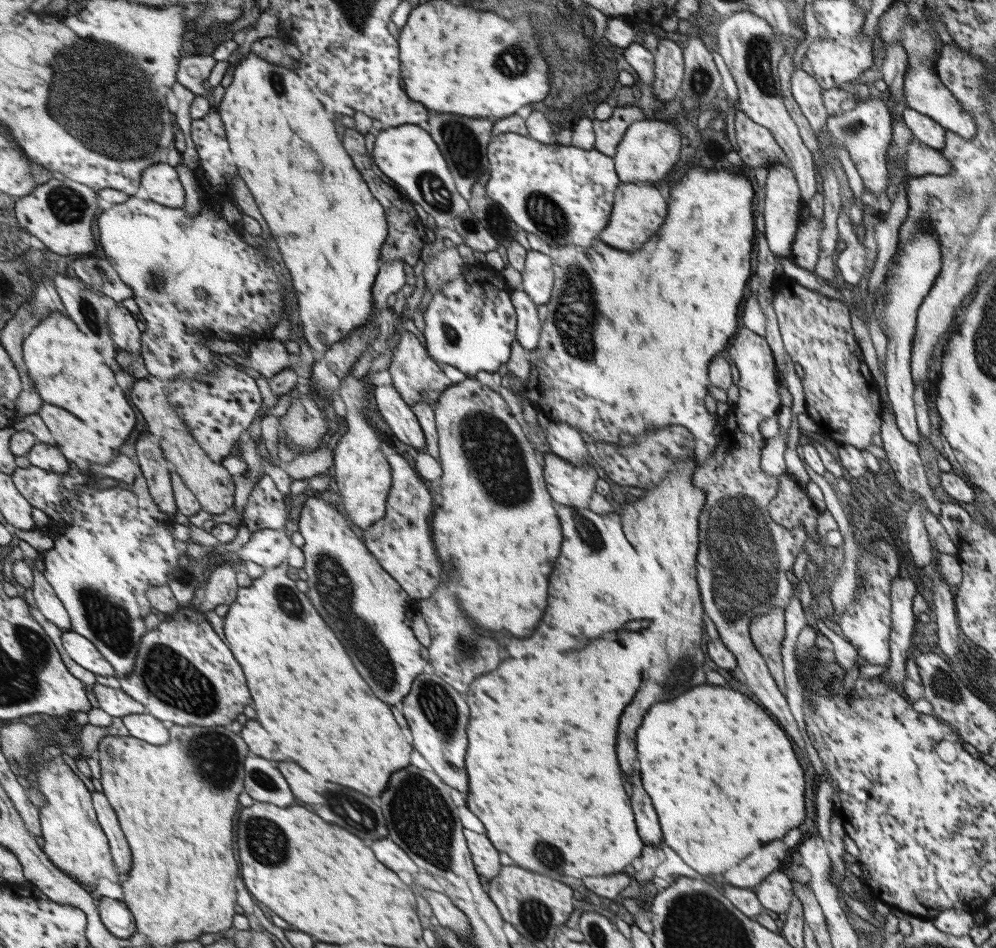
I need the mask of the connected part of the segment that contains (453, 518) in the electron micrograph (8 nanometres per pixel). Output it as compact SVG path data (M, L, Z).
M470 376L466 380L449 386L438 397L436 404L433 406L435 412L435 419L437 422L437 431L439 436L439 462L443 470L442 476L442 502L438 506L438 510L434 513L434 542L438 542L438 554L442 554L441 566L446 566L446 580L454 592L458 594L458 600L462 602L462 608L466 610L466 614L470 614L470 618L474 618L476 624L490 628L490 630L508 630L514 636L530 636L544 610L546 610L546 598L548 598L548 576L552 572L554 560L560 554L560 544L562 544L562 530L560 530L559 516L554 506L553 498L546 488L545 472L542 472L542 464L536 458L534 446L528 442L526 434L522 432L520 424L514 420L514 416L510 414L508 405L504 402L504 398L498 393L494 392L492 388L482 385L479 380Z

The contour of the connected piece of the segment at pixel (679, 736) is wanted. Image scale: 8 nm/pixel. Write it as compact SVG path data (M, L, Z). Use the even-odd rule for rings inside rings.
M696 686L670 702L658 702L636 730L636 742L638 754L642 754L642 782L662 814L666 846L704 876L724 874L752 850L782 838L806 818L804 772L790 738L756 702L740 692Z

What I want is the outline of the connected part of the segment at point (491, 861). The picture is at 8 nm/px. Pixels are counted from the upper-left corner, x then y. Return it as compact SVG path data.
M466 830L469 849L472 851L473 862L477 865L480 878L485 882L490 882L500 874L500 852L494 848L488 840L486 834L478 834L472 830Z

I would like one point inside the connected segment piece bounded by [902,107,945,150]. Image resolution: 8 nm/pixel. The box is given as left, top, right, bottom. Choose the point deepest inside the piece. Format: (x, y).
(926, 131)

